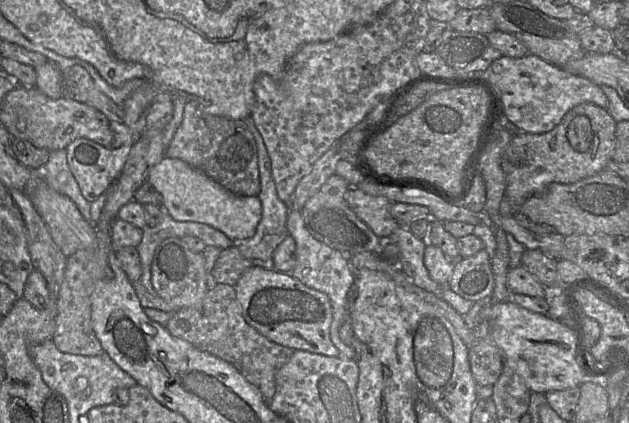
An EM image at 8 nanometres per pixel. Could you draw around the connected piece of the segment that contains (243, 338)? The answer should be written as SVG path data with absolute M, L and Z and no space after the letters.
M217 284L209 290L200 307L176 310L164 326L174 337L223 359L235 366L247 381L261 392L265 402L275 394L275 375L292 357L295 350L270 341L250 326L242 316L234 286Z

